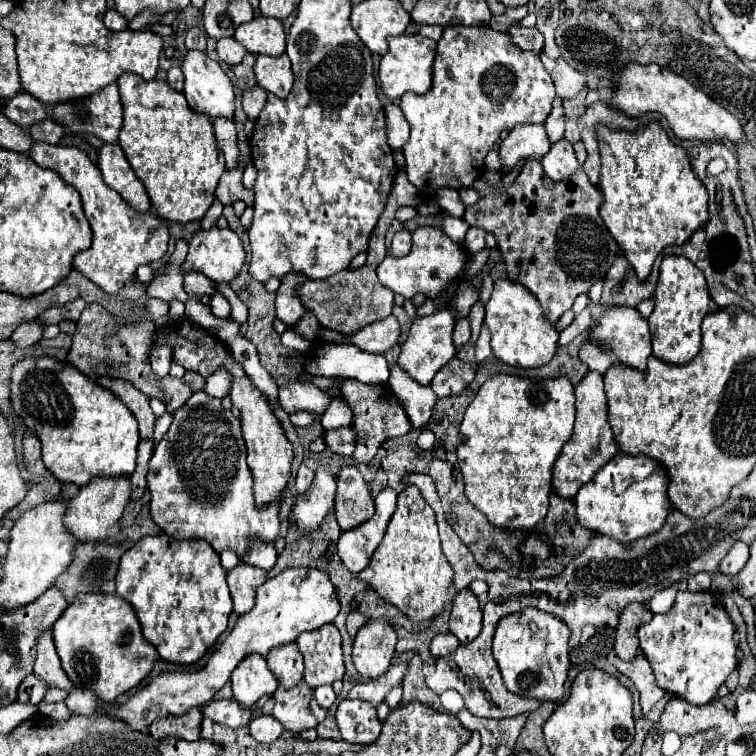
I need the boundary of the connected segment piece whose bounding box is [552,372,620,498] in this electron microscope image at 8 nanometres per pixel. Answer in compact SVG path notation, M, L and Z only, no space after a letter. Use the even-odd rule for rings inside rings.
M588 372L584 380L576 386L576 422L574 422L574 434L570 442L562 448L562 454L558 456L554 464L554 478L552 486L558 496L562 498L574 498L578 490L592 480L592 476L616 454L620 452L620 446L612 434L612 428L608 424L608 400L604 394L604 382L602 374Z

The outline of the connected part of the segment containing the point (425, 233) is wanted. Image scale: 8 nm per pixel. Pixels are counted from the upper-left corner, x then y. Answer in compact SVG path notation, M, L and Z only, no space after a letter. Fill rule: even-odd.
M422 226L412 232L412 250L406 256L402 258L386 256L380 262L378 278L384 286L388 286L396 294L402 294L404 298L412 298L420 292L426 294L428 298L434 298L448 284L448 280L462 274L466 262L468 262L466 250L452 242L440 228Z

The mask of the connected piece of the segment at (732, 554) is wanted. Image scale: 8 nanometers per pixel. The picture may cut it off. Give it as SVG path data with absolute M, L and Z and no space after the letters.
M738 540L732 550L728 550L728 554L724 556L724 560L720 562L720 572L722 574L728 574L728 576L736 576L748 562L748 554L750 554L750 548L746 542Z

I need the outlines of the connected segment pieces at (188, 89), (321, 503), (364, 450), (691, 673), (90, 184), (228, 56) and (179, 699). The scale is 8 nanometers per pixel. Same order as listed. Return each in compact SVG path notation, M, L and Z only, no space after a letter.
M190 50L182 60L182 72L184 72L184 94L188 100L188 106L196 112L202 112L210 118L218 116L234 116L234 92L232 82L226 76L226 72L220 68L218 62L208 58L206 52Z
M318 464L314 484L306 494L300 494L294 506L294 520L300 526L302 534L316 530L324 516L334 508L336 498L336 474L328 466Z
M346 380L342 384L342 396L348 400L354 412L352 426L358 432L358 442L356 442L356 452L354 452L356 462L370 462L384 440L404 436L412 428L408 422L408 416L404 414L404 408L400 406L400 402L396 402L396 396L388 388L388 384L372 386L372 384L362 384L356 380Z
M678 592L676 604L666 614L654 614L654 618L638 628L640 648L646 654L656 684L672 692L690 704L708 704L726 678L736 670L736 626L730 620L720 596L712 592Z
M36 142L28 154L38 166L58 172L70 186L80 192L84 214L92 228L92 244L88 250L74 256L72 266L98 288L102 288L106 294L116 294L126 284L126 280L134 276L138 266L150 264L164 256L170 238L166 220L160 220L152 210L142 214L132 210L116 190L104 184L98 166L94 166L82 150Z
M222 38L222 40L218 40L216 52L218 52L220 60L224 60L230 66L240 64L244 60L244 56L246 56L246 48L240 42L236 42L234 38Z
M286 568L278 576L266 580L256 592L256 604L250 612L242 614L230 632L230 636L220 644L218 652L214 652L208 664L198 672L166 672L156 676L148 686L138 690L122 708L118 710L118 718L128 722L134 730L144 730L156 718L162 716L180 716L194 706L202 706L212 700L214 694L230 680L232 670L238 666L242 658L258 652L266 656L274 646L292 644L302 632L316 630L334 618L340 612L338 594L332 590L332 582L328 574L314 568Z

